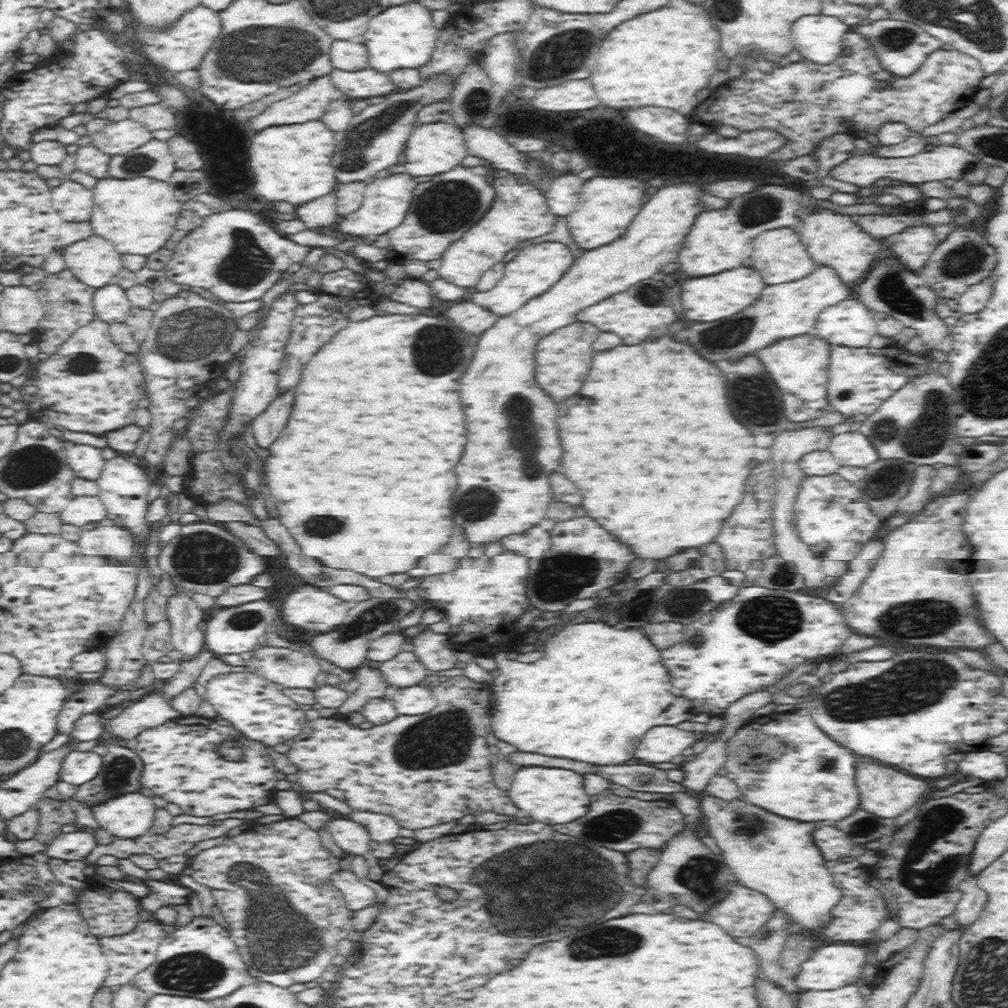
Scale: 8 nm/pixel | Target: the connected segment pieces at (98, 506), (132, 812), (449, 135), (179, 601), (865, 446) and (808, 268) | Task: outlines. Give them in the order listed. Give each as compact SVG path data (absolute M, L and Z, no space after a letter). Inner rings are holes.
M99 495L74 496L68 506L60 513L60 518L64 524L84 526L90 522L106 520L108 514L109 512Z
M140 792L122 794L92 809L100 828L122 840L134 840L155 827L154 820L160 802Z
M436 122L436 124L417 125L404 149L404 170L412 176L435 176L450 172L460 166L462 160L468 156L467 141L464 134L453 123Z
M175 588L176 594L167 598L167 619L171 626L171 643L182 654L180 666L199 658L205 650L204 633L198 629L203 611L185 594Z
M860 431L832 435L827 451L840 467L865 468L881 459L876 447Z
M792 227L777 228L761 232L755 236L750 248L752 266L762 277L762 280L770 286L786 284L802 280L810 276L818 267L813 263L806 248L802 245L798 233Z

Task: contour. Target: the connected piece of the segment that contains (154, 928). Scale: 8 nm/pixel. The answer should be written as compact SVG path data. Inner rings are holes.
M157 919L152 921L142 921L132 932L124 934L124 936L112 936L110 938L99 939L100 944L103 945L103 952L108 957L108 976L106 977L105 988L112 988L112 986L123 986L134 978L134 975L139 975L147 966L150 966L155 959L158 950L158 943L162 940L168 932L164 931L162 923Z

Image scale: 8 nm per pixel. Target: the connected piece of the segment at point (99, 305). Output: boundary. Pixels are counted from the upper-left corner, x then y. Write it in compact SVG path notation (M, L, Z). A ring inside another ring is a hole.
M114 284L95 289L93 301L95 316L108 326L124 323L132 308L125 291Z

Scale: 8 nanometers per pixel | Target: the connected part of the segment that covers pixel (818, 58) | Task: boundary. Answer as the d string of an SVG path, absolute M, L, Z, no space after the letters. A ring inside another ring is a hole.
M803 16L792 24L791 43L802 59L827 65L842 55L847 32L849 26L831 16Z

